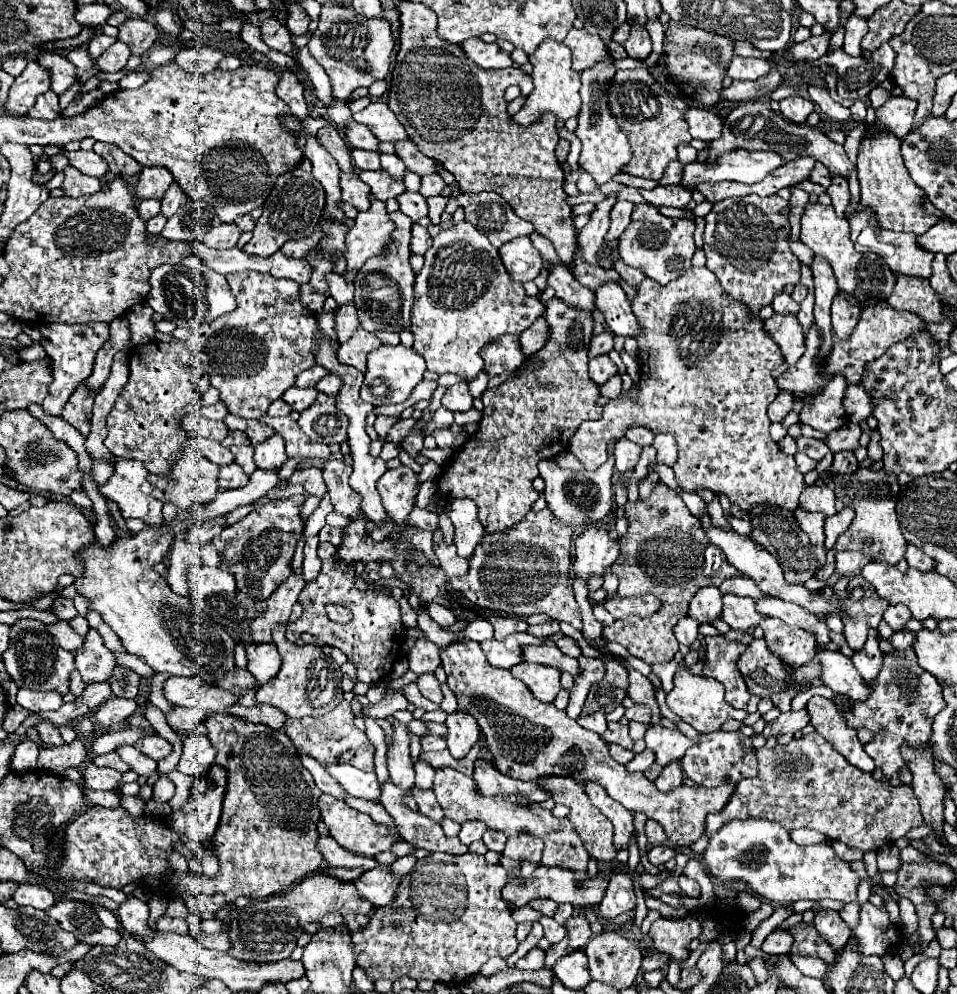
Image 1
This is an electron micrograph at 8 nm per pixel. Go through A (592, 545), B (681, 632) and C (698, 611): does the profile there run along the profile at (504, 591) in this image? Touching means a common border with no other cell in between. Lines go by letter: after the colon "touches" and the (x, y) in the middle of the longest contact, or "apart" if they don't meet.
A: touches (571, 565)
B: apart
C: apart

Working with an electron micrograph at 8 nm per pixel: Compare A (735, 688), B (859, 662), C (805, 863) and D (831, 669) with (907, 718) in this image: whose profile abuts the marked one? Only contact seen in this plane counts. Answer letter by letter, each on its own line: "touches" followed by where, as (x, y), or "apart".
A: apart
B: touches (879, 671)
C: apart
D: touches (867, 699)

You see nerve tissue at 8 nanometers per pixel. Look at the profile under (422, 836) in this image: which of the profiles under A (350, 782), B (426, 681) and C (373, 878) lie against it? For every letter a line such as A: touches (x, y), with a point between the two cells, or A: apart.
A: touches (380, 793)
B: apart
C: apart

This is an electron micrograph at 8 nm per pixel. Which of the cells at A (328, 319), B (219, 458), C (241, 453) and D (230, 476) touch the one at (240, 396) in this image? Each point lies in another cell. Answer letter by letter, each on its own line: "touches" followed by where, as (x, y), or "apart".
A: touches (319, 326)
B: apart
C: apart
D: apart

